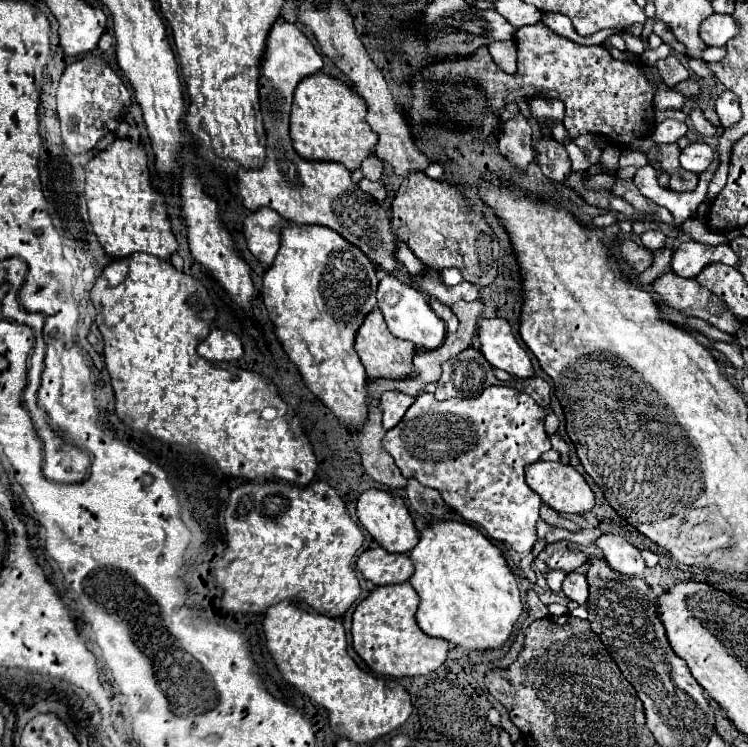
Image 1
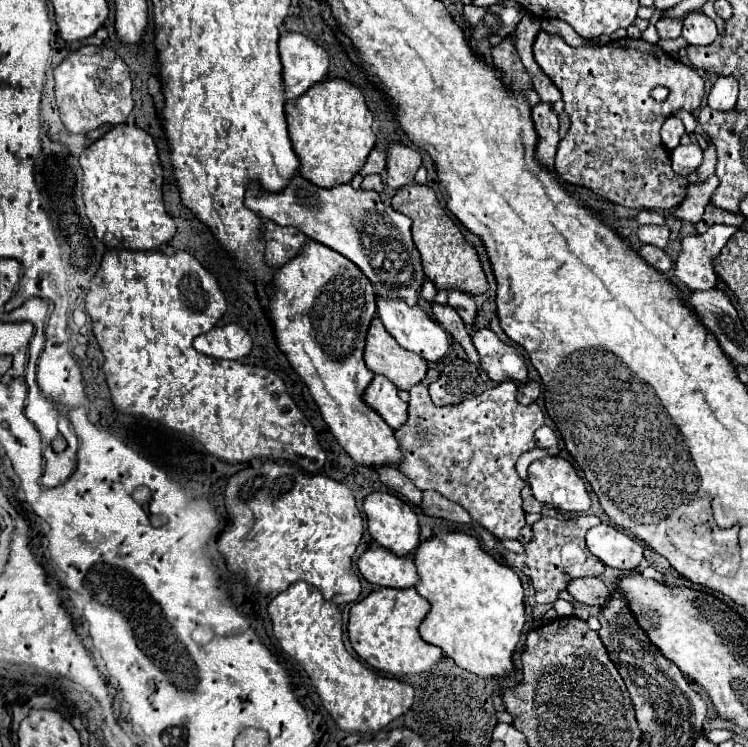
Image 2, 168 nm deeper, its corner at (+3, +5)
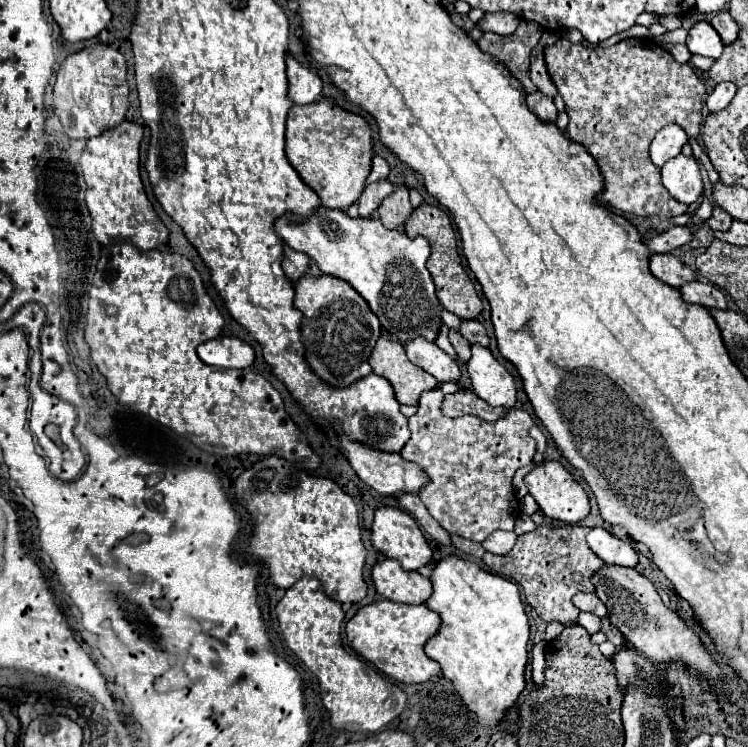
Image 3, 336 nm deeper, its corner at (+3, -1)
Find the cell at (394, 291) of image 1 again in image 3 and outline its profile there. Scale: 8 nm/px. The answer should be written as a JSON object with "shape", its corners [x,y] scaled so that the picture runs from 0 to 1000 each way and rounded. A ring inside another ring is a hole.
{"shape":[[[555,451],[539,459],[541,473],[547,478],[549,486],[555,486],[557,491],[568,494],[571,499],[576,499],[587,513],[595,510],[611,510],[616,497],[611,491],[611,486],[584,465],[584,459],[579,456],[568,456],[568,451]]]}

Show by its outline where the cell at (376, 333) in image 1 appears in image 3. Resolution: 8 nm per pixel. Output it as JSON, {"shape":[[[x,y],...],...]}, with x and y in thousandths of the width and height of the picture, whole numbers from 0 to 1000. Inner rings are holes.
{"shape":[[[507,451],[493,478],[493,489],[501,502],[515,505],[525,515],[531,537],[541,542],[557,542],[566,523],[584,518],[584,507],[574,505],[566,494],[557,494],[557,489],[544,481],[539,462],[517,451]]]}

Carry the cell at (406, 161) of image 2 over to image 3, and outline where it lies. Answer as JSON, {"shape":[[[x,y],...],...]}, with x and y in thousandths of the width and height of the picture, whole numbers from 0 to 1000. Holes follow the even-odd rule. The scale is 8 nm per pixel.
{"shape":[[[531,248],[523,264],[515,264],[515,269],[509,272],[507,293],[517,307],[536,307],[549,282],[552,277],[547,272],[547,253],[541,248]]]}

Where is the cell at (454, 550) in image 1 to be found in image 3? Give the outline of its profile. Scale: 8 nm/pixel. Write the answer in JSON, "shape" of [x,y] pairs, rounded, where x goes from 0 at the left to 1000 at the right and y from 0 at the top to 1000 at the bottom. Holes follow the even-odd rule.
{"shape":[[[598,743],[582,754],[576,780],[579,794],[568,810],[587,821],[590,839],[568,861],[568,874],[590,890],[619,941],[638,954],[640,968],[659,973],[672,965],[675,952],[702,922],[707,831],[694,786],[611,743]]]}

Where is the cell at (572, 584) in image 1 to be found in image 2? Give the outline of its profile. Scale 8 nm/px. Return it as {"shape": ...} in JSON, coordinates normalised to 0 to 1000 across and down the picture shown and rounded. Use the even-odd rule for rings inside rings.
{"shape":[[[803,772],[769,775],[769,780],[763,780],[758,791],[766,797],[769,805],[782,807],[782,810],[795,810],[795,813],[806,813],[817,797],[817,788]]]}

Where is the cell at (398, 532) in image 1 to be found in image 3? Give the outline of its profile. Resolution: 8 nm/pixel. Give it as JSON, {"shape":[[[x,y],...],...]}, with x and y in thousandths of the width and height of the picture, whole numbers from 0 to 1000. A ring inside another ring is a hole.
{"shape":[[[507,679],[496,703],[496,727],[515,746],[531,748],[541,764],[557,764],[563,756],[576,751],[576,735],[552,692],[533,679]]]}

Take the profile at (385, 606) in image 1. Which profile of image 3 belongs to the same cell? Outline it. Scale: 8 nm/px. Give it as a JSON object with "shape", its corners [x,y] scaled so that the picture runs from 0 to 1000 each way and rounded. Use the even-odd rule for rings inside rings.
{"shape":[[[512,802],[483,813],[461,837],[461,853],[475,874],[517,906],[536,914],[566,914],[590,901],[584,885],[574,882],[566,871],[568,858],[584,847],[587,837],[587,823],[568,810],[541,810]]]}

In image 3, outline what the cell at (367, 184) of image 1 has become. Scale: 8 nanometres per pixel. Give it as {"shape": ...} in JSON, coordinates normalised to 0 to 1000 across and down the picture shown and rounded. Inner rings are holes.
{"shape":[[[504,242],[499,248],[491,248],[488,256],[480,264],[480,288],[483,290],[496,290],[501,280],[509,274],[509,269],[525,256],[525,248],[515,242]]]}

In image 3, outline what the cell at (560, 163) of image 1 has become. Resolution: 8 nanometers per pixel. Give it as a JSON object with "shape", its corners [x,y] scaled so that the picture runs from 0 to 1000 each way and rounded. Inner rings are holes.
{"shape":[[[721,122],[713,127],[705,127],[705,141],[723,162],[729,162],[729,165],[745,162],[745,143],[739,141],[739,133],[723,127]]]}

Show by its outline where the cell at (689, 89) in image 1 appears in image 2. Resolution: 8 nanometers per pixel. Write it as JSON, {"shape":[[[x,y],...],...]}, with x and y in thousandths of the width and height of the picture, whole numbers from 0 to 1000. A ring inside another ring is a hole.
{"shape":[[[721,44],[713,60],[715,82],[726,90],[729,100],[745,114],[753,124],[755,151],[763,157],[763,170],[755,186],[747,189],[747,202],[742,210],[742,229],[745,234],[763,245],[790,253],[795,261],[820,269],[825,274],[846,277],[846,280],[873,280],[873,282],[894,282],[905,277],[916,261],[921,242],[916,237],[900,234],[894,205],[884,191],[881,173],[886,162],[905,149],[916,146],[926,151],[940,133],[940,106],[926,90],[913,87],[908,79],[892,74],[889,87],[889,68],[881,60],[870,60],[860,52],[841,52],[833,50],[817,55],[806,63],[761,63],[750,50]],[[878,114],[892,114],[894,130],[886,138],[870,133],[870,119]]]}

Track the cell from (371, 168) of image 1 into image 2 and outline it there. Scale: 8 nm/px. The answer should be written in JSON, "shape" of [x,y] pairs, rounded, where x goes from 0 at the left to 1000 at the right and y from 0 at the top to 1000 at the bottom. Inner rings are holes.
{"shape":[[[501,197],[501,199],[493,205],[491,218],[488,218],[485,226],[483,226],[483,234],[488,237],[488,234],[496,234],[496,232],[512,232],[512,229],[515,229],[515,221],[517,221],[517,207],[515,207],[515,202],[507,199],[507,197]]]}

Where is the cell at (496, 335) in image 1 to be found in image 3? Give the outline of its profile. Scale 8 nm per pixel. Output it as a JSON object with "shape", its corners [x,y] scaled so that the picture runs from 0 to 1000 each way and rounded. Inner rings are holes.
{"shape":[[[632,462],[632,475],[624,483],[624,497],[632,513],[632,523],[648,534],[656,545],[686,545],[691,537],[689,505],[670,489],[659,473],[646,462]]]}

